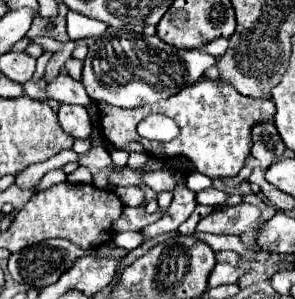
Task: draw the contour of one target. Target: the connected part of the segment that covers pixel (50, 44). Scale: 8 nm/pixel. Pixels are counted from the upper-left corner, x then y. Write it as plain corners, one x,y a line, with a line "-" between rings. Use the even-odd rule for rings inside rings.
36,37
30,40
31,43
38,44
43,47
44,51
56,53
62,49
64,43
48,37

